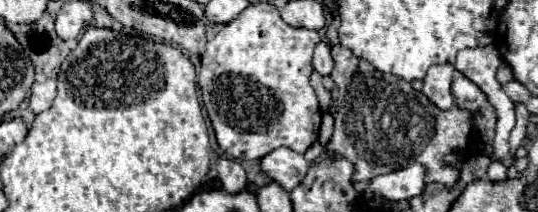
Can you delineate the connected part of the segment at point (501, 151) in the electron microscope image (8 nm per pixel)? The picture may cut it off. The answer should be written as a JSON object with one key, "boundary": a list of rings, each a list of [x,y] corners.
{"boundary":[[[484,46],[484,48],[464,48],[462,52],[458,52],[456,58],[456,70],[460,70],[468,80],[472,80],[478,88],[482,88],[482,92],[488,96],[490,104],[496,108],[498,112],[498,126],[496,126],[496,138],[494,138],[494,156],[500,158],[506,166],[512,164],[512,154],[508,150],[508,136],[510,130],[514,128],[514,102],[506,96],[506,92],[502,90],[500,82],[496,80],[496,70],[500,68],[502,58],[500,52],[494,46]]]}

